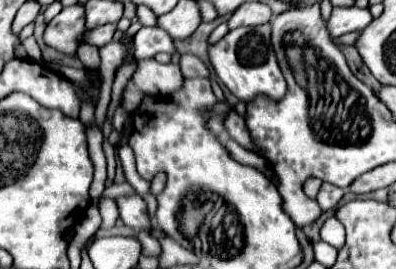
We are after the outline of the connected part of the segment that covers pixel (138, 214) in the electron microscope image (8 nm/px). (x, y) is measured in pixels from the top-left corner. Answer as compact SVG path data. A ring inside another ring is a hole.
M133 193L129 197L119 197L119 199L115 199L115 203L117 203L119 215L125 221L125 225L129 225L133 229L151 227L151 221L147 217L145 201L137 193Z

